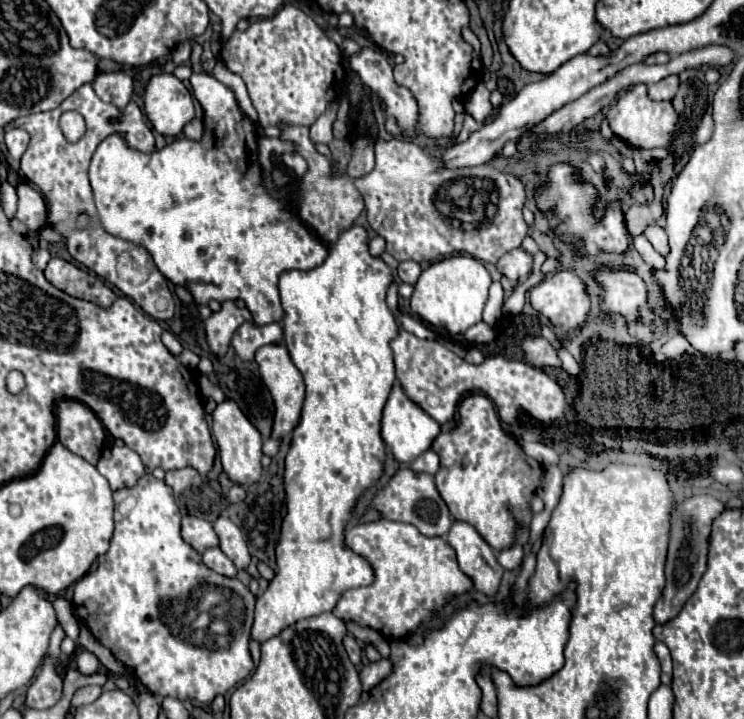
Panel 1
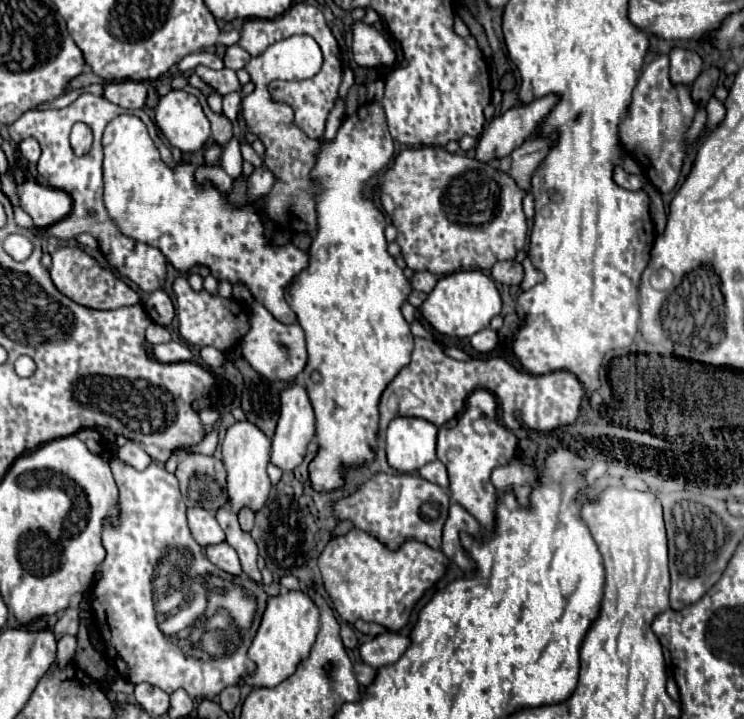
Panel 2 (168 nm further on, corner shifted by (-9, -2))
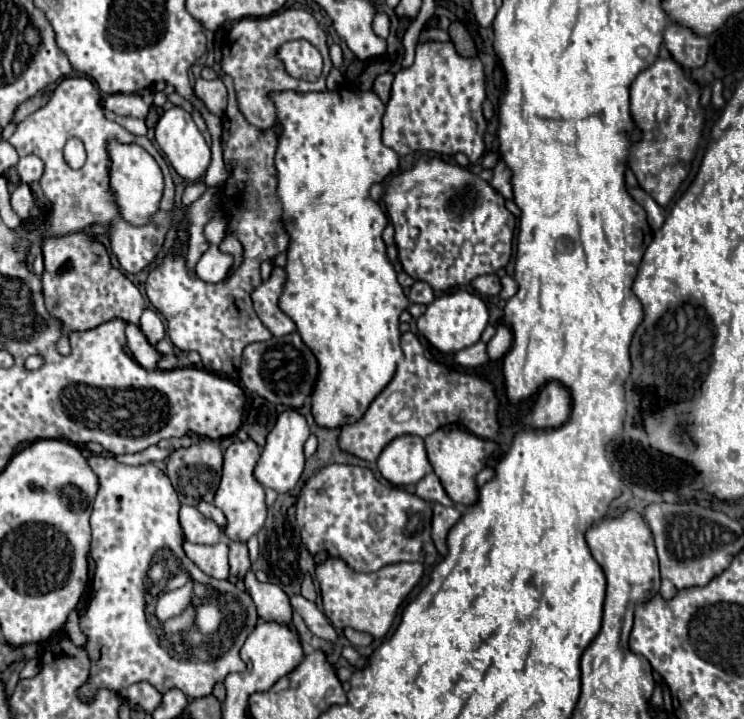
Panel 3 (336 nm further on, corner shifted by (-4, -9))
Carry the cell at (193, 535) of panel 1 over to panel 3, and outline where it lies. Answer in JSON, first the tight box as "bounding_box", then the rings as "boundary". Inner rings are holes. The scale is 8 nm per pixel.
{"bounding_box":[180,506,222,544],"boundary":[[[194,506],[180,508],[180,524],[188,542],[194,544],[218,544],[222,540],[222,528],[210,518],[202,516]]]}

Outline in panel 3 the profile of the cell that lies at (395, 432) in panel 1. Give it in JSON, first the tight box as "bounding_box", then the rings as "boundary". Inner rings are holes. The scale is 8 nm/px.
{"bounding_box":[378,436,432,486],"boundary":[[[400,436],[392,440],[378,458],[378,470],[394,486],[416,484],[432,472],[424,440],[418,436]]]}

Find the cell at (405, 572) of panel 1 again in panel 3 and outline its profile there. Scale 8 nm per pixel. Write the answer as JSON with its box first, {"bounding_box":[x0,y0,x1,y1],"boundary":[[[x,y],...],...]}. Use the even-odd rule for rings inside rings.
{"bounding_box":[316,558,424,638],"boundary":[[[328,558],[320,566],[316,566],[316,580],[320,584],[324,614],[338,630],[350,626],[354,630],[368,632],[374,638],[384,638],[392,626],[398,606],[422,578],[422,570],[424,568],[418,562],[400,562],[384,566],[378,572],[360,574],[350,570],[342,560]]]}

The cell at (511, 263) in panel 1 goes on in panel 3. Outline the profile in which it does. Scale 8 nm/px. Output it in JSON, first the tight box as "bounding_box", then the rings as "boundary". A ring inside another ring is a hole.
{"bounding_box":[470,274,500,296],"boundary":[[[496,274],[478,276],[474,282],[470,282],[470,288],[480,296],[496,296],[500,292],[500,278]]]}

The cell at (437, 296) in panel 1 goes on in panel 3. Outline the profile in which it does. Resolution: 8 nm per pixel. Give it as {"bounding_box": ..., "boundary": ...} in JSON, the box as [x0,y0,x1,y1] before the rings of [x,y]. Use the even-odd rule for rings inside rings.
{"bounding_box":[418,290,488,354],"boundary":[[[456,290],[450,294],[442,294],[436,298],[426,312],[418,318],[418,330],[426,336],[426,340],[444,354],[454,354],[462,348],[468,348],[480,340],[482,330],[488,324],[488,310],[484,302],[474,294],[466,290]]]}

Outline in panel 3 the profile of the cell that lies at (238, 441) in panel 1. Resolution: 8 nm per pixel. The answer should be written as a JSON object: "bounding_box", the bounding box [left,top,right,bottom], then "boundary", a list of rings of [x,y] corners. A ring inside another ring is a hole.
{"bounding_box":[214,440,266,542],"boundary":[[[246,440],[246,442],[234,442],[226,452],[224,452],[224,470],[222,470],[222,480],[214,496],[214,504],[224,512],[226,516],[226,526],[224,534],[232,542],[248,542],[252,534],[256,534],[266,520],[266,504],[264,504],[264,488],[254,480],[252,470],[260,458],[260,448],[256,442]]]}

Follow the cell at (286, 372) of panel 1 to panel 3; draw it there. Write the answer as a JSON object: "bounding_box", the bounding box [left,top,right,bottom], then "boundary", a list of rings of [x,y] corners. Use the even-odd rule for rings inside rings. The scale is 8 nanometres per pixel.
{"bounding_box":[254,410,310,494],"boundary":[[[286,410],[278,416],[278,422],[272,428],[272,432],[266,436],[266,446],[260,454],[256,468],[254,468],[254,478],[260,482],[262,488],[272,488],[278,494],[284,494],[284,492],[290,492],[296,486],[296,482],[298,482],[298,478],[304,470],[302,446],[304,446],[308,436],[310,436],[310,430],[308,430],[306,418],[300,412]]]}

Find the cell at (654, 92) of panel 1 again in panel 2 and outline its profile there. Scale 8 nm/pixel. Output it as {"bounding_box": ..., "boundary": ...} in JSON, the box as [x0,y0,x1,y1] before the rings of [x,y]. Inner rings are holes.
{"bounding_box":[669,49,703,85],"boundary":[[[673,49],[669,57],[671,57],[671,83],[691,85],[701,73],[703,61],[695,51]]]}

